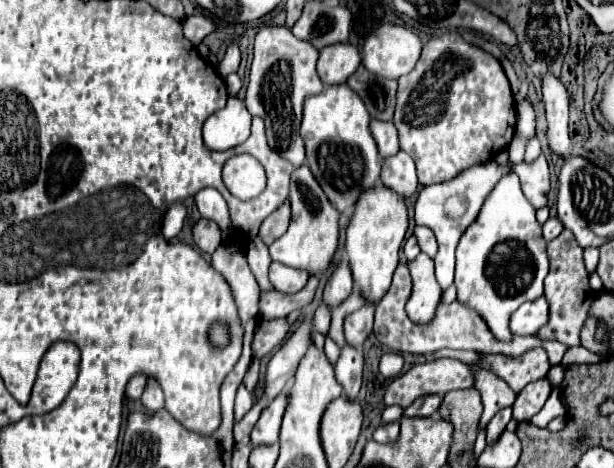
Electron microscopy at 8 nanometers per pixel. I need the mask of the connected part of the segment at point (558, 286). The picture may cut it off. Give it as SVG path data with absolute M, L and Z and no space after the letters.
M563 230L555 240L547 244L551 270L545 278L545 298L549 302L549 322L537 332L539 338L559 340L571 346L579 346L579 330L583 328L589 306L595 298L595 292L589 286L589 276L583 264L583 248L573 240L569 230Z

